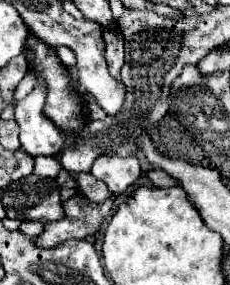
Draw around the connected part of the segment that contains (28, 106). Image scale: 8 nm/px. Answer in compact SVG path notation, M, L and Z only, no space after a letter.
M38 78L34 90L16 104L20 144L30 156L56 156L70 136L66 130L60 130L60 126L50 122L50 118L42 112L46 94L46 86L42 78Z

